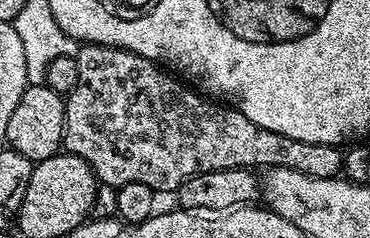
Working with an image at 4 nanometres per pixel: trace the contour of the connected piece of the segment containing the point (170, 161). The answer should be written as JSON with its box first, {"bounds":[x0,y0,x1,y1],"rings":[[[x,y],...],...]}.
{"bounds":[63,43,345,193],"rings":[[[84,43],[75,60],[77,85],[73,85],[65,97],[67,112],[63,147],[70,154],[84,159],[93,169],[99,183],[118,189],[121,185],[141,181],[141,185],[149,185],[157,193],[175,193],[184,181],[197,173],[288,167],[309,177],[334,179],[344,170],[345,155],[336,144],[297,141],[293,137],[273,133],[273,129],[261,129],[233,105],[224,105],[204,97],[152,59],[120,47]]]}

